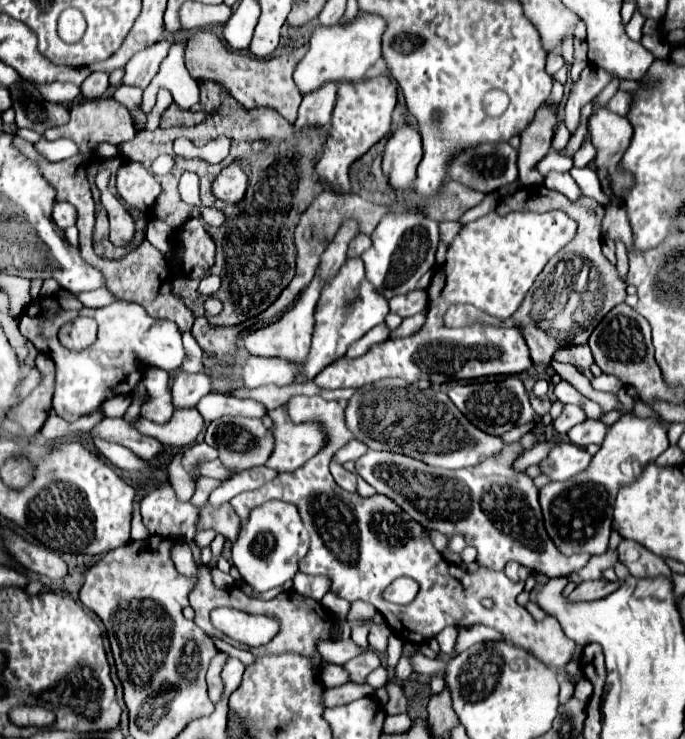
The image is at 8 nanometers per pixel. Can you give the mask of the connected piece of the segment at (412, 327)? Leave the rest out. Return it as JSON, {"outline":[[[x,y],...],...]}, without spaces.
{"outline":[[[415,314],[415,316],[409,316],[405,318],[399,328],[395,328],[391,332],[391,338],[405,338],[405,336],[411,336],[411,332],[417,332],[421,326],[423,326],[423,320],[425,320],[425,314]]]}

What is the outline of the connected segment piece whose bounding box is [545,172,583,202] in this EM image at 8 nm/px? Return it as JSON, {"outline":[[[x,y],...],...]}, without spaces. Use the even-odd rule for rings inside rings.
{"outline":[[[551,172],[547,178],[545,178],[545,186],[549,190],[555,190],[555,192],[561,192],[565,194],[569,200],[577,200],[577,198],[583,198],[583,192],[581,188],[577,186],[577,182],[571,178],[569,172],[565,174],[559,174],[559,172]]]}

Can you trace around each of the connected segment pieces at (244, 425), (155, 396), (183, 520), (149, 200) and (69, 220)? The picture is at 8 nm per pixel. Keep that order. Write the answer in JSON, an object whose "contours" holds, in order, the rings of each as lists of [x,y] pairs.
{"contours":[[[[223,416],[207,426],[205,442],[219,450],[219,460],[231,472],[243,472],[253,466],[261,466],[267,462],[267,456],[273,448],[273,436],[263,426],[259,418],[241,418],[241,416]]],[[[146,370],[142,382],[150,396],[150,401],[141,407],[141,415],[157,424],[169,422],[173,416],[173,402],[169,390],[169,374],[165,370]]],[[[161,482],[141,500],[141,516],[153,536],[191,542],[197,532],[201,506],[179,502],[173,486]]],[[[139,162],[121,164],[117,172],[116,186],[119,196],[133,208],[153,206],[155,198],[162,191],[161,184]]],[[[55,202],[53,204],[53,220],[63,230],[69,226],[75,226],[77,224],[77,210],[67,202]]]]}

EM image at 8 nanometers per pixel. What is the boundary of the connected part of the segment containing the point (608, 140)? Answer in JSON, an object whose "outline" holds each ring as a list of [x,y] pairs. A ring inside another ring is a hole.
{"outline":[[[597,106],[591,118],[587,120],[589,124],[589,138],[597,148],[597,176],[601,180],[601,186],[607,196],[619,198],[619,192],[623,192],[623,176],[619,176],[619,156],[627,150],[627,144],[631,142],[633,136],[633,126],[627,118],[619,118],[617,114],[609,112],[609,108]]]}

